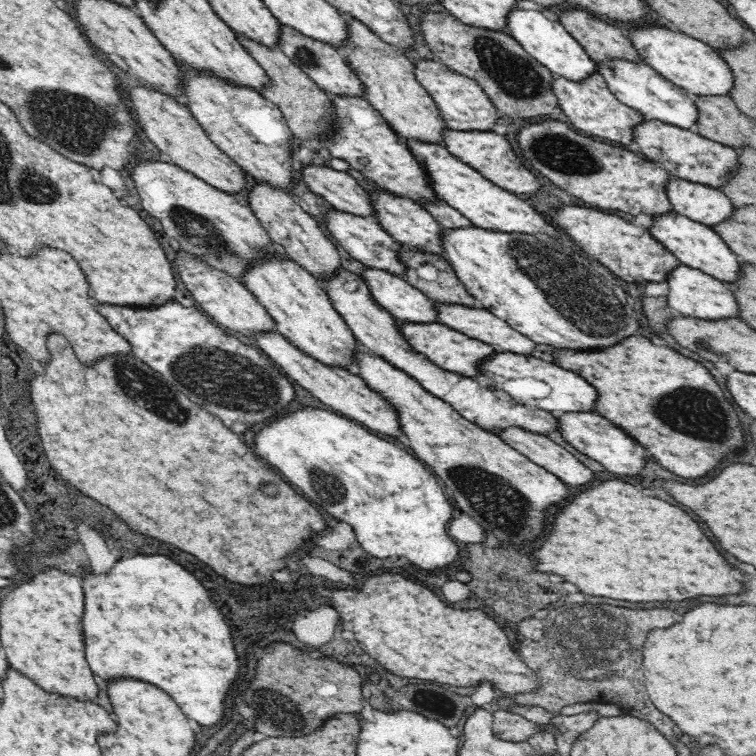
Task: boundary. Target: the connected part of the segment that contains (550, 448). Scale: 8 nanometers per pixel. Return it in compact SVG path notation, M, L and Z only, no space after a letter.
M508 427L498 434L508 446L527 456L538 466L554 473L562 482L586 486L594 482L594 473L561 445L548 436L538 435L520 427Z

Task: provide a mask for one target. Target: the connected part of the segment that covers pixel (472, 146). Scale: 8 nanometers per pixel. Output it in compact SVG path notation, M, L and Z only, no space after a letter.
M444 130L444 144L452 156L456 156L464 164L469 164L490 182L499 188L521 197L530 197L540 189L540 181L522 165L512 146L505 136L492 132L459 132Z

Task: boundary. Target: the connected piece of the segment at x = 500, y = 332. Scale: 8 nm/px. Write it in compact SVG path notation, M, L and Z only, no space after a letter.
M436 303L437 322L445 324L470 338L481 340L495 348L497 352L511 352L523 355L529 355L534 350L535 342L527 336L514 330L507 322L498 318L490 311L483 309L481 306L464 306L460 304Z

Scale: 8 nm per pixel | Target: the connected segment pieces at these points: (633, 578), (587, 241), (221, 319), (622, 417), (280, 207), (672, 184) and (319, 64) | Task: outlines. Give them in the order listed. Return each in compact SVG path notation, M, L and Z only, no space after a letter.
M606 480L572 494L572 498L554 512L554 522L550 522L540 542L542 544L534 548L536 570L554 572L590 596L628 602L680 602L694 596L722 596L742 590L740 582L730 572L730 564L684 510L660 498L642 496L632 484L620 480Z
M562 206L552 214L552 223L560 230L568 234L568 241L574 243L580 250L583 250L590 258L595 259L617 278L623 279L628 284L632 282L662 282L668 280L670 272L674 272L682 263L672 254L661 242L658 242L648 231L640 226L632 225L627 217L619 216L612 212L604 212L591 208L590 206Z
M174 243L173 247L176 249L176 256L174 256L174 266L176 272L180 276L180 282L186 286L192 293L197 306L211 319L214 319L218 326L230 328L230 330L240 332L250 338L254 333L262 331L277 331L278 326L274 324L274 320L264 306L262 306L249 291L241 283L240 280L228 275L224 271L217 268L210 267L202 258L182 251L178 243Z
M632 335L601 349L554 349L553 357L553 362L558 366L577 373L596 388L598 400L595 413L611 420L634 440L638 440L666 470L682 478L700 478L708 472L714 472L720 464L724 464L726 452L732 454L746 444L736 408L726 398L712 374L701 363L684 357L666 344L657 346L643 335Z
M255 179L252 188L247 190L248 206L260 224L267 230L271 241L285 251L286 256L302 265L316 279L325 281L342 269L342 261L336 246L330 241L318 222L312 219L298 204L297 199L283 188Z
M672 176L667 188L674 211L710 228L734 212L734 204L719 189Z
M286 25L281 26L279 49L294 61L320 88L332 95L364 97L364 85L359 76L349 67L340 51L328 43L310 38Z

